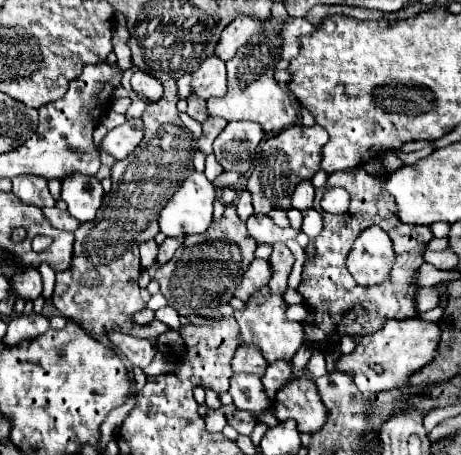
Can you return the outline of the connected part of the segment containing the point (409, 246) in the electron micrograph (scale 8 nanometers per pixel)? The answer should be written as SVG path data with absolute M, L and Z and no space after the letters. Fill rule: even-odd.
M363 168L339 170L329 174L327 186L341 186L351 194L349 212L343 216L327 214L321 210L321 190L315 194L313 208L323 216L323 232L313 240L315 254L303 264L303 278L297 286L297 292L303 296L303 306L307 308L307 318L303 324L303 344L317 346L327 350L329 346L337 346L343 336L351 336L353 340L379 330L387 320L405 320L417 316L415 310L415 294L419 290L415 272L425 262L423 254L427 250L427 242L433 238L431 228L405 224L395 216L393 196L385 192L385 176L373 176ZM371 224L381 226L391 242L395 252L395 264L381 284L375 286L359 286L349 274L345 260L355 242L355 238Z

